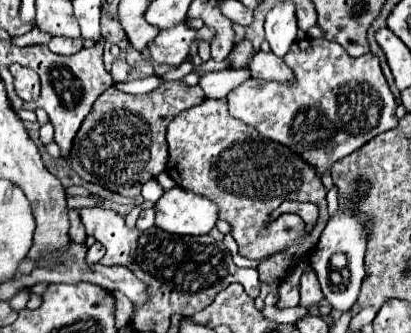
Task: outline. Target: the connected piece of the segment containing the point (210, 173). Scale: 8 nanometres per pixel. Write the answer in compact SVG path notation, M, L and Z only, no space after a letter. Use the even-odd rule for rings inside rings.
M227 98L221 100L205 100L201 106L183 110L169 126L167 126L167 142L169 142L169 164L167 174L175 180L177 186L191 190L195 194L207 196L219 206L219 218L227 220L231 224L231 234L235 242L239 244L241 256L247 258L263 258L269 254L249 254L255 250L255 242L259 238L259 230L263 228L267 216L285 200L299 200L299 202L313 202L319 206L319 220L315 226L315 244L319 242L319 236L329 220L327 212L327 190L321 182L321 178L315 174L313 166L307 166L299 154L293 154L283 144L277 144L273 140L263 138L255 128L247 126L245 122L233 118L227 110ZM233 188L245 188L241 194L233 200Z

